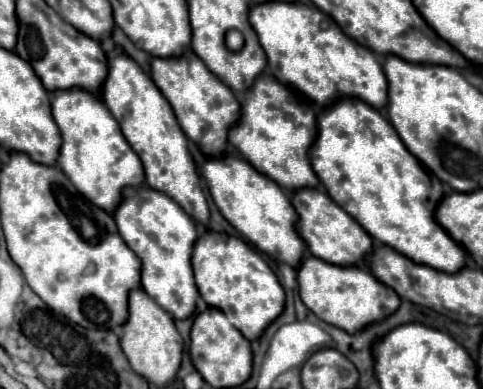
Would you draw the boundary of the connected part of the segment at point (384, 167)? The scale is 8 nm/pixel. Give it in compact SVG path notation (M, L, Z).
M344 97L326 107L318 117L318 137L310 147L310 161L328 195L376 241L398 249L398 253L406 253L406 257L422 265L446 269L446 273L456 273L458 265L464 265L464 249L434 221L434 209L445 196L442 182L422 167L420 161L402 145L396 129L386 121L386 117L380 115L380 111L358 97Z

